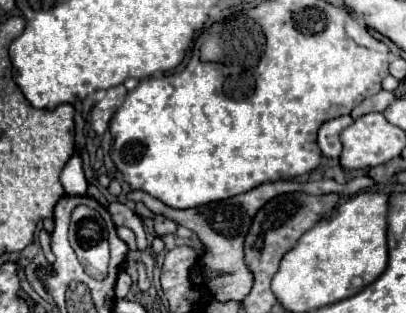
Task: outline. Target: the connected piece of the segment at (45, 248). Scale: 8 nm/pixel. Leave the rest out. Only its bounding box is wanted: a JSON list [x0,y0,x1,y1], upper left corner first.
[39,229,55,264]

